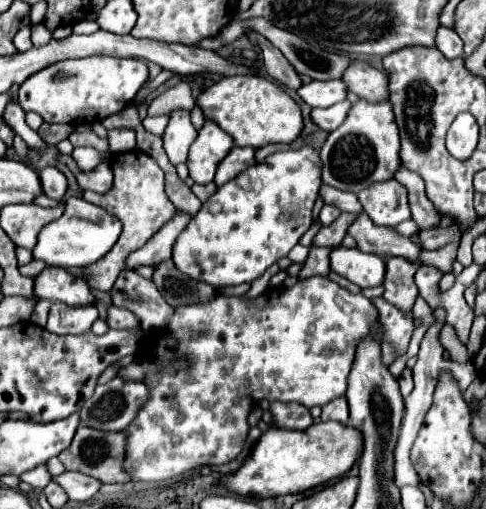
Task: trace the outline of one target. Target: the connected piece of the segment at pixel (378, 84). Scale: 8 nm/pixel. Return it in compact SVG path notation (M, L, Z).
M353 61L343 77L341 77L347 85L349 91L353 91L359 97L365 97L369 101L381 101L389 97L389 89L387 89L387 75L375 67L371 67L365 61Z

